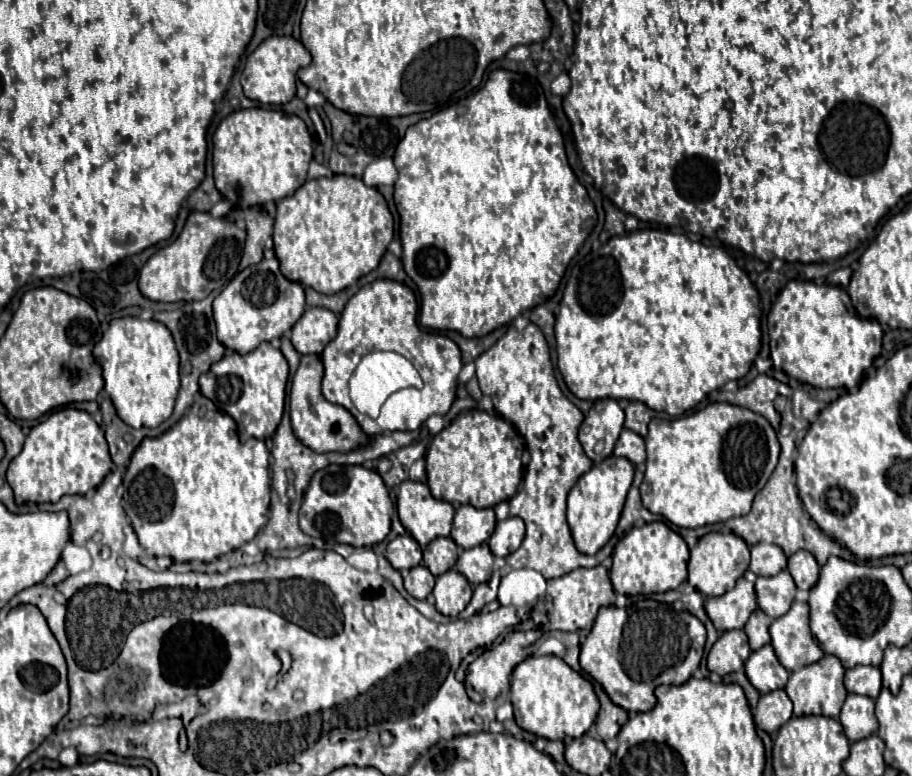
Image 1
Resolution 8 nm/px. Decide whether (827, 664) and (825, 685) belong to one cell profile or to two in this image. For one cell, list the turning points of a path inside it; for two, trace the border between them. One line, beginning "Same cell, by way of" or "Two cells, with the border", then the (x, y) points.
Same cell, by way of (818, 678)

